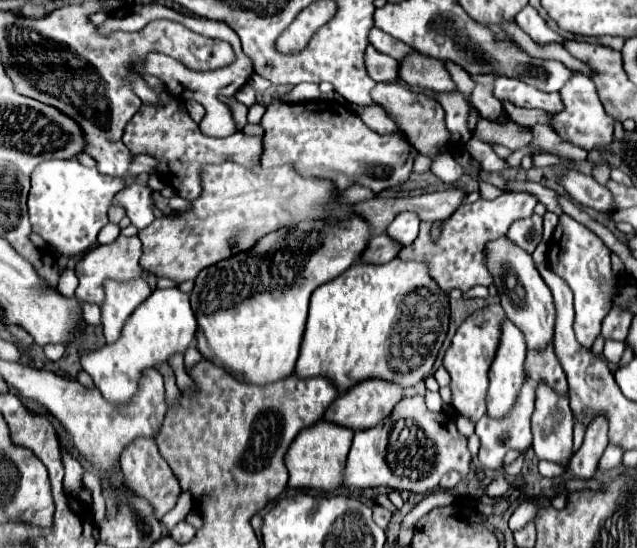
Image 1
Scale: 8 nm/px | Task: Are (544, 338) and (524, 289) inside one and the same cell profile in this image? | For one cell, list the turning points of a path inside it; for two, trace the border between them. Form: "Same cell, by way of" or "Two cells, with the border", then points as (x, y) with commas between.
Same cell, by way of (530, 313)

